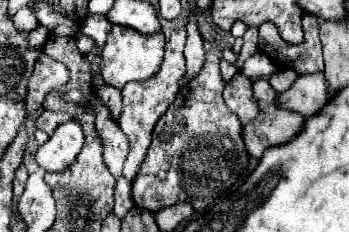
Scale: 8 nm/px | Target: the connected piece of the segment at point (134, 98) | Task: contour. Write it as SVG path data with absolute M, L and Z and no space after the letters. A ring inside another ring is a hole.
M176 29L172 31L166 49L164 49L164 61L160 65L160 71L156 73L156 77L146 79L146 81L138 81L138 83L128 83L122 89L122 115L120 115L120 129L126 133L126 137L130 139L130 153L124 161L124 177L132 183L150 145L152 139L152 129L156 125L156 121L166 113L168 105L176 99L178 93L178 79L184 77L186 73L186 61L184 61L184 41L186 41L186 29Z

